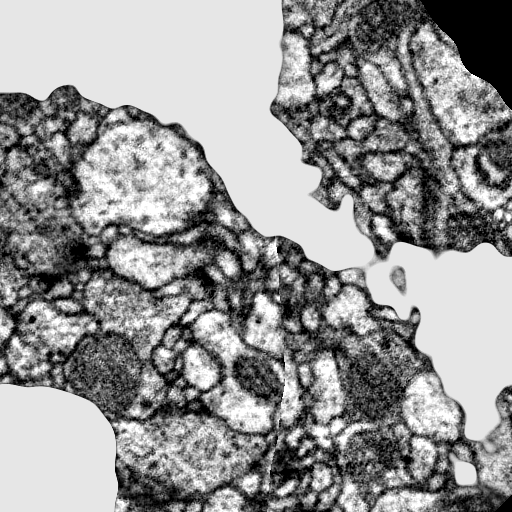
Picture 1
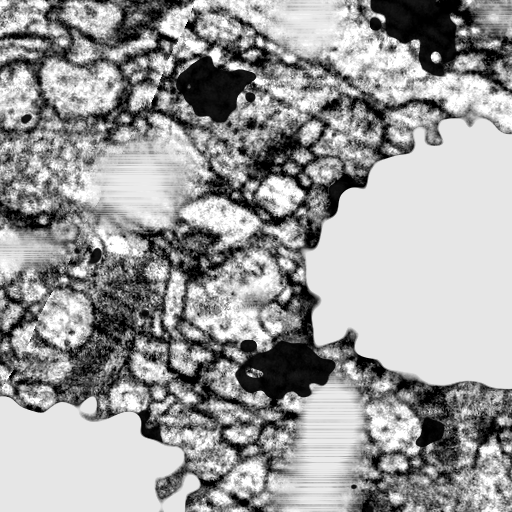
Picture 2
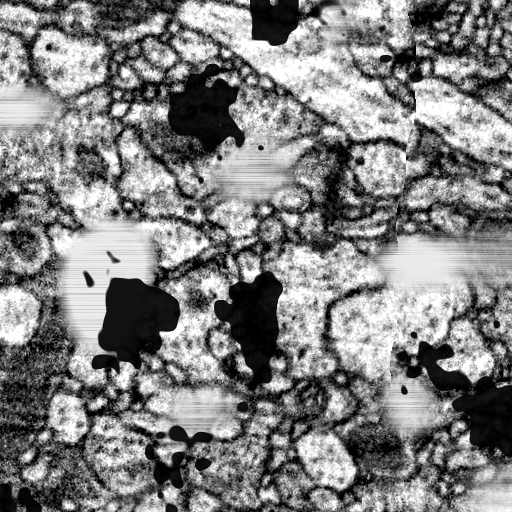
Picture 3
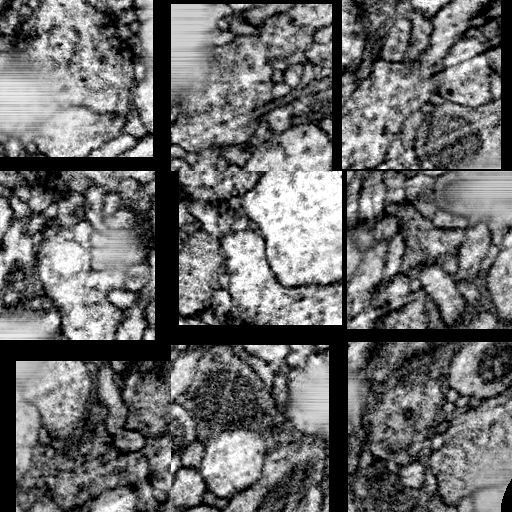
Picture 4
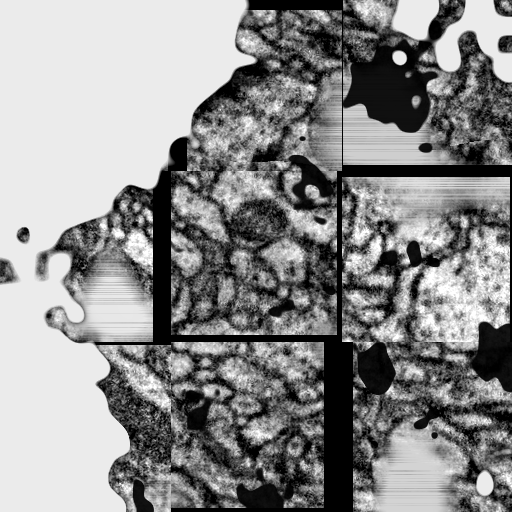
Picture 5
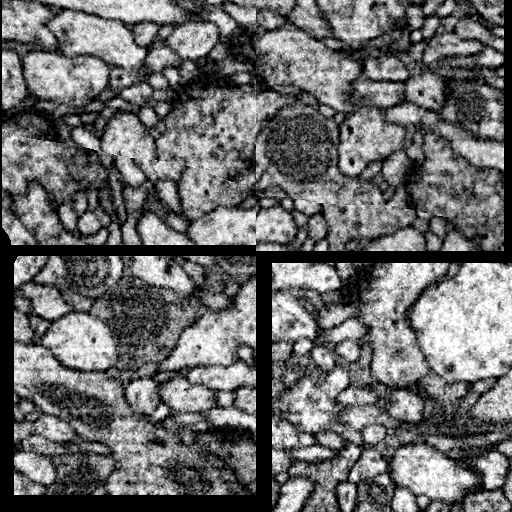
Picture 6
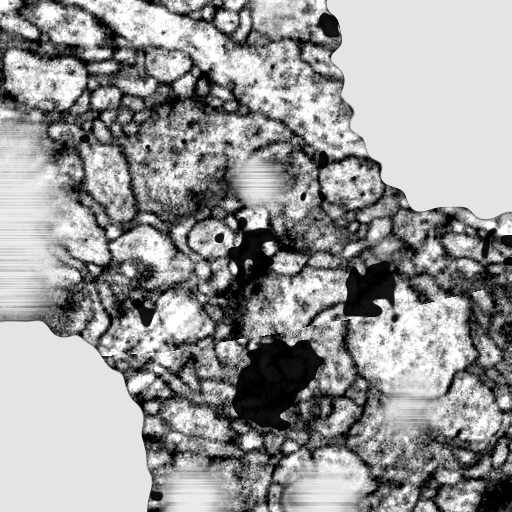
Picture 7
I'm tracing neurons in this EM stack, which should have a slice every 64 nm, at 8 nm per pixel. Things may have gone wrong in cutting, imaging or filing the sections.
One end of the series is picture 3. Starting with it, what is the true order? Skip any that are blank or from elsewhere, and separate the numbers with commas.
3, 2, 7, 4, 6, 1, 5

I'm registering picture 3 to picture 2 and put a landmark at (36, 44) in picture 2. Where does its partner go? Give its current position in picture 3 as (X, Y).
(34, 12)

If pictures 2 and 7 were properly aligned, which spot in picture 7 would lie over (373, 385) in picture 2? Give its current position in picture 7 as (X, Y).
(320, 431)

